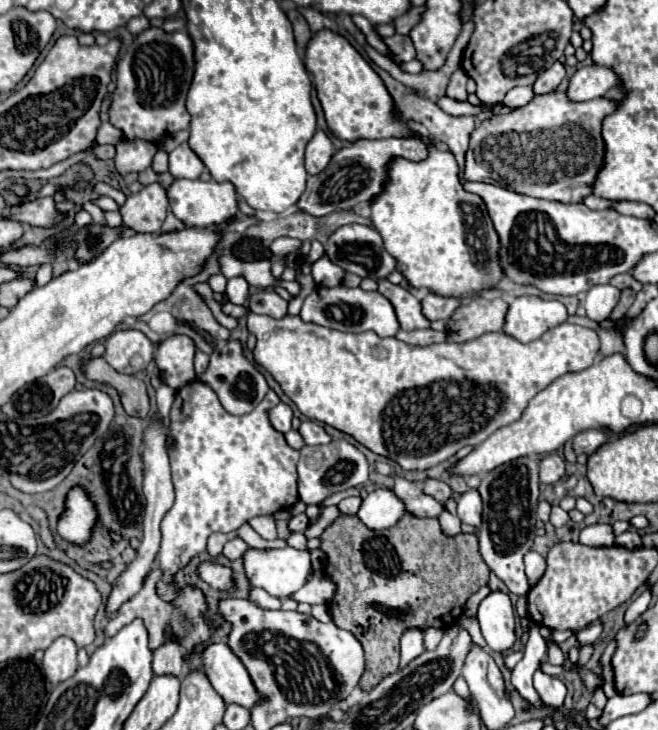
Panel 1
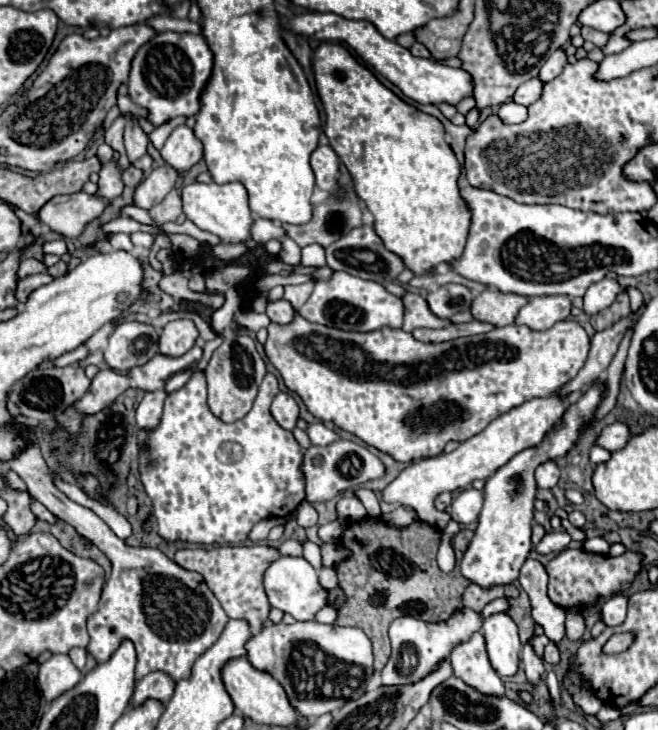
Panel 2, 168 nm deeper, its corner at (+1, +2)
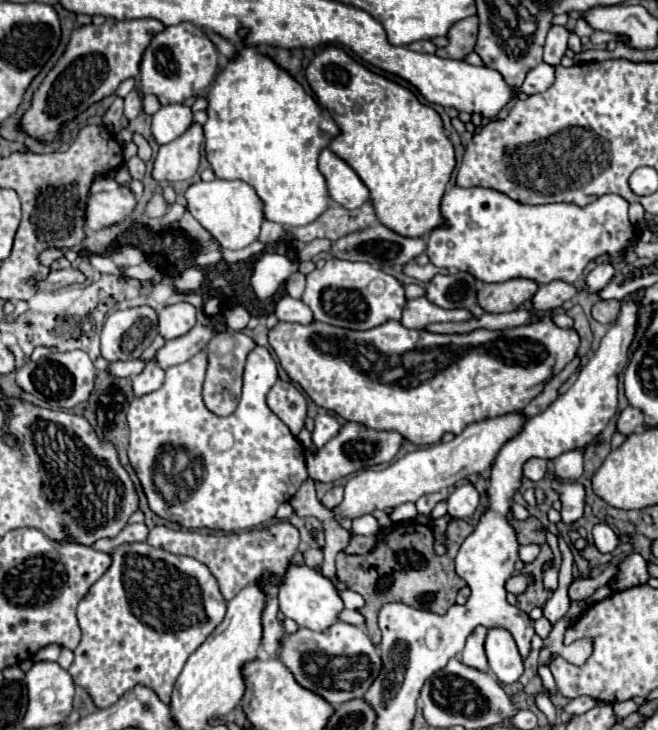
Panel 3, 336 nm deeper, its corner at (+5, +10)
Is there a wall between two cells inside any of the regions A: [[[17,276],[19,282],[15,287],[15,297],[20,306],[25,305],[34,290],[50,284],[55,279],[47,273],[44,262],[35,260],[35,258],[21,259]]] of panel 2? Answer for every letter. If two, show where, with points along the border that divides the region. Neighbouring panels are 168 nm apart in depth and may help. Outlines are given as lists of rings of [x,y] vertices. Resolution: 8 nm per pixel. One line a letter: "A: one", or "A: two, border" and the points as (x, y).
A: two, border (46, 271), (26, 275), (19, 279)

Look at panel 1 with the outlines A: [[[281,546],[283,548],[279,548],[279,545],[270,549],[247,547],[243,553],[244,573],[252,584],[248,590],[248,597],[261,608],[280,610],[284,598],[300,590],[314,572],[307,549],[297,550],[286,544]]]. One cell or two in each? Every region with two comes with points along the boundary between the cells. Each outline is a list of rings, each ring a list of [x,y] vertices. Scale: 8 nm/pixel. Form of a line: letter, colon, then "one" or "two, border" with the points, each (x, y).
A: two, border (252, 586), (262, 587), (274, 597), (282, 600)

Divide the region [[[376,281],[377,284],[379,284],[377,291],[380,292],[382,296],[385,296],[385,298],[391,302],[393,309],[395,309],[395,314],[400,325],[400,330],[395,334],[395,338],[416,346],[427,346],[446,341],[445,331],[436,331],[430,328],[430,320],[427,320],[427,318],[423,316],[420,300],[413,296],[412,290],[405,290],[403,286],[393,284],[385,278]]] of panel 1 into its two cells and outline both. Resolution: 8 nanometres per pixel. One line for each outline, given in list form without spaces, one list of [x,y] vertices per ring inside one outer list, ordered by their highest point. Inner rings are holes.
[[[382,278],[376,280],[379,284],[377,291],[391,302],[400,325],[400,329],[413,331],[430,328],[430,320],[422,314],[420,300],[413,296],[412,290],[393,284]]]
[[[431,328],[413,331],[400,329],[394,337],[398,338],[398,340],[402,340],[402,342],[406,342],[407,344],[427,346],[446,341],[446,332],[432,330]]]

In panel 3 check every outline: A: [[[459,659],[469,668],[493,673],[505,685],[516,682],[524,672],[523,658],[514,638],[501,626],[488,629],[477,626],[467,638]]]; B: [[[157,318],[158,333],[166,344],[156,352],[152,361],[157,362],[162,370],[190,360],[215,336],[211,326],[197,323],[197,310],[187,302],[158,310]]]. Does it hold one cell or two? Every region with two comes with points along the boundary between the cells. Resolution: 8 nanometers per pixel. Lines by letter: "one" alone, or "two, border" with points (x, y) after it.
A: two, border (487, 629), (484, 639), (484, 653), (490, 671)
B: two, border (196, 322), (182, 335), (166, 341)

